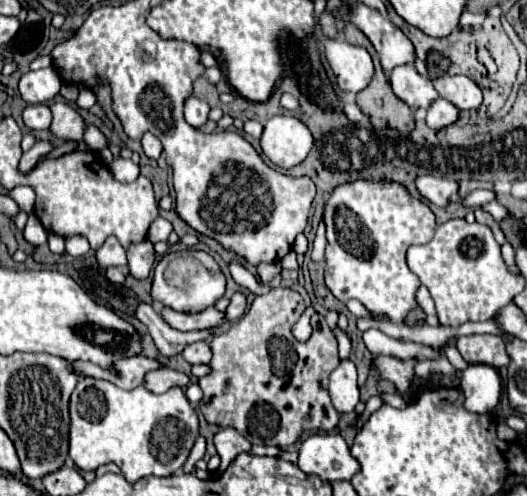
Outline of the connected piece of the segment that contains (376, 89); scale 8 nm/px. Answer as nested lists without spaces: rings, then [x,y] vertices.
[[[373,55],[373,59],[375,59],[373,83],[369,83],[369,87],[357,95],[357,105],[365,115],[383,119],[391,129],[397,129],[401,133],[413,131],[415,127],[413,111],[405,101],[393,95],[389,81],[377,61],[377,55]]]

